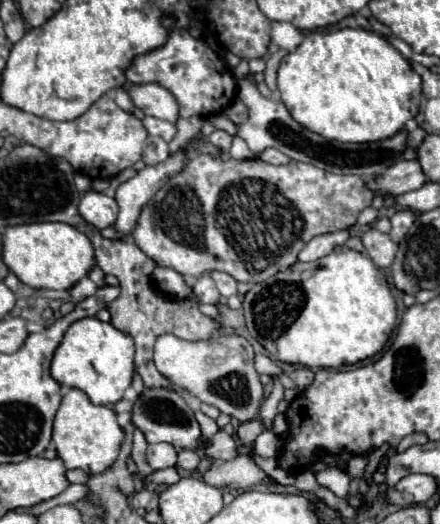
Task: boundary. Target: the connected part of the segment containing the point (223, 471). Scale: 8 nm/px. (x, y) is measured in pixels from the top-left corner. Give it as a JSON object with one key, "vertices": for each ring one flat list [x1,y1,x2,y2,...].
{"vertices":[[238,455,232,461,216,461,204,475,204,481,224,489,248,489,254,485,270,485,274,483,248,455]]}

